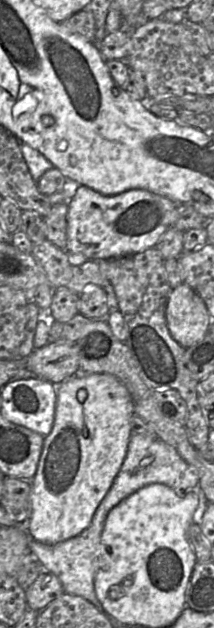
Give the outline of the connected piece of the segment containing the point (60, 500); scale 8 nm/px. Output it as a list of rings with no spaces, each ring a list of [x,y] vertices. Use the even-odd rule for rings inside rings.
[[[99,373],[74,375],[61,384],[55,385],[57,386],[57,404],[54,425],[51,433],[44,439],[38,467],[33,479],[31,480],[32,514],[27,528],[28,534],[33,539],[46,544],[56,544],[73,538],[82,533],[90,525],[97,507],[112,486],[114,479],[116,478],[126,458],[129,441],[132,435],[130,422],[133,415],[135,415],[134,402],[130,392],[127,387],[113,375]]]

